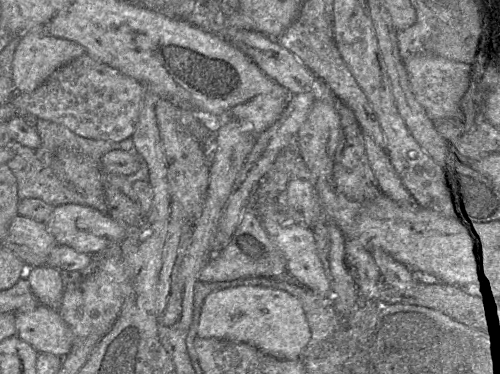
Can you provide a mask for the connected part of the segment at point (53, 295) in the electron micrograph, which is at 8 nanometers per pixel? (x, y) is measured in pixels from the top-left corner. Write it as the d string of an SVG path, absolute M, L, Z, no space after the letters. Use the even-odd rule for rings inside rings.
M46 265L33 267L29 271L27 280L41 305L59 309L64 286L58 269Z

